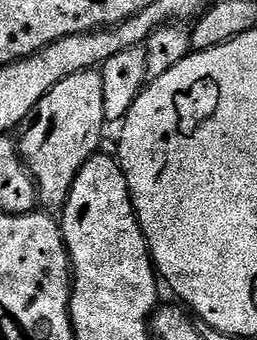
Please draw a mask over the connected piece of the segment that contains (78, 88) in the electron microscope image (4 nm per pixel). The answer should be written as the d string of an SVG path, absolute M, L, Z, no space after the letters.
M84 69L79 71L79 75L67 75L67 79L55 83L55 87L51 87L51 91L47 91L47 95L39 99L39 103L27 118L27 124L20 130L22 133L19 136L19 148L25 166L33 176L33 182L37 184L40 204L46 210L57 211L64 206L79 171L100 150L97 148L101 145L105 128L107 122L103 111L103 79L97 69Z

